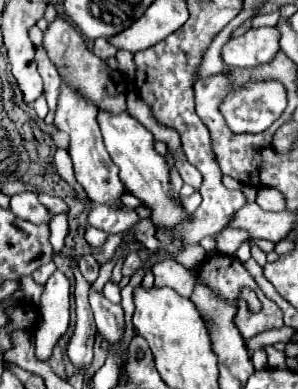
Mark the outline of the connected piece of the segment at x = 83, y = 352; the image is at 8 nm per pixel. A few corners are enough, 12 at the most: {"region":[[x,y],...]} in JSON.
{"region":[[75,260],[75,332],[67,354],[77,368],[91,364],[97,328],[91,284]]}

